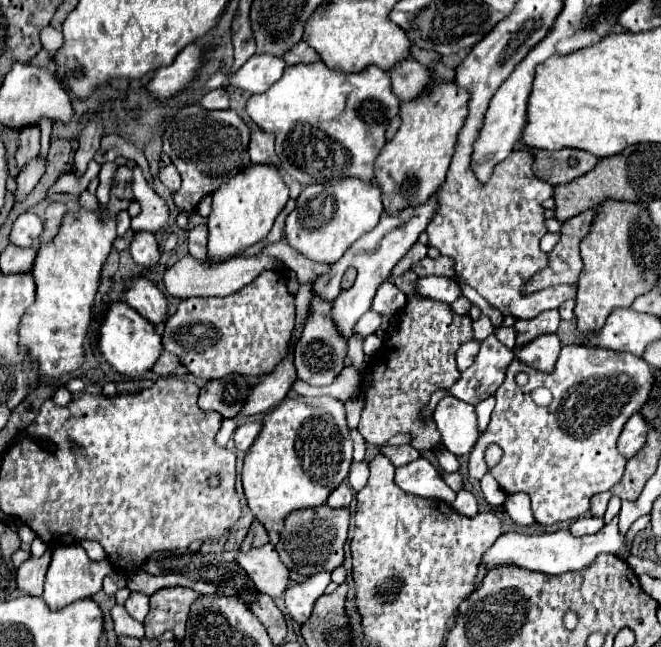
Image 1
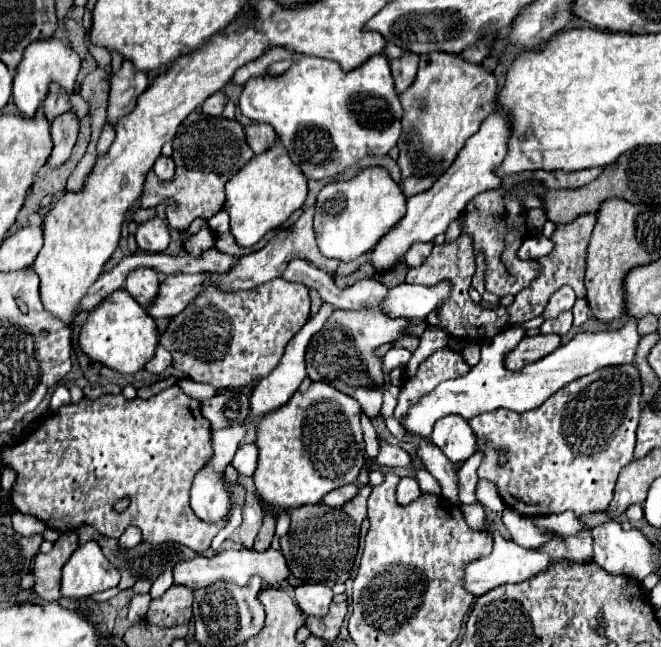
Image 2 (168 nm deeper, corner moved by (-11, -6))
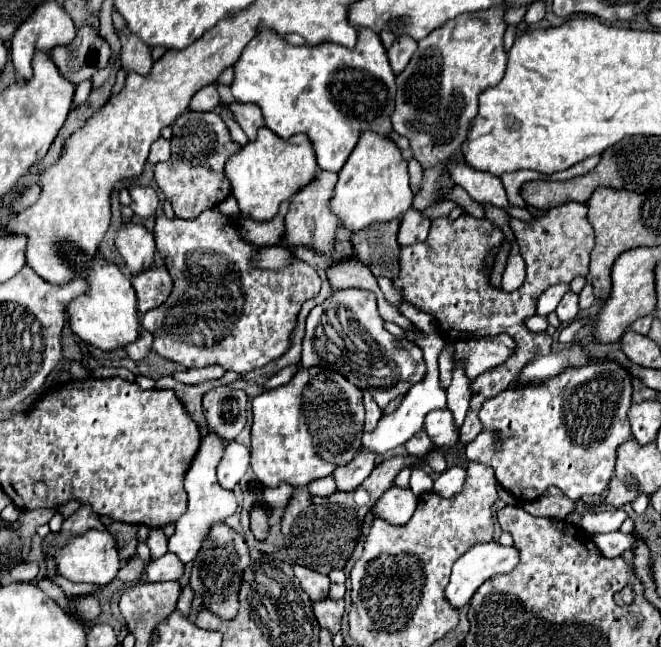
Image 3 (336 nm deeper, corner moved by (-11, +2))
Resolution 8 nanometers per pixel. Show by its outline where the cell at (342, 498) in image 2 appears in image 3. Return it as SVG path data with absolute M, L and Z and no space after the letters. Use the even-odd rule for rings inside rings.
M322 477L322 479L314 479L310 485L308 485L310 493L312 495L318 495L318 497L328 497L332 495L336 489L334 489L334 483L332 483L332 477Z

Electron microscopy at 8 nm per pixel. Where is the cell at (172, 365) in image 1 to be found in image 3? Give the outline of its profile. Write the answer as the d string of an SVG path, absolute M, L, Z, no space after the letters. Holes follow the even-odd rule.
M140 329L140 337L138 337L138 341L128 343L124 349L126 349L126 353L128 353L130 359L134 359L134 361L142 361L142 359L152 351L152 335L150 335L148 331Z

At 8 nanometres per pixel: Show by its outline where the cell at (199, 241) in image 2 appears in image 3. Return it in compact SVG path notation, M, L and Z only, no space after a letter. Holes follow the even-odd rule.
M208 209L198 219L180 219L158 215L154 225L156 249L166 261L166 269L174 281L170 297L156 309L142 317L142 327L154 335L152 349L170 361L184 365L186 369L198 369L208 365L222 365L228 371L240 375L264 367L270 361L282 357L290 349L290 333L296 327L296 317L304 301L312 299L320 291L318 273L304 261L292 259L286 269L260 269L252 265L252 259L260 251L258 245L248 243L238 229L240 221L228 217L220 209Z

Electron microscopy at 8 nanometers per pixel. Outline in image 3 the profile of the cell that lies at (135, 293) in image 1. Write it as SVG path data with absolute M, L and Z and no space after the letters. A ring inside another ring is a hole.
M124 223L116 233L116 249L126 261L130 273L140 273L148 269L154 261L154 237L140 223Z

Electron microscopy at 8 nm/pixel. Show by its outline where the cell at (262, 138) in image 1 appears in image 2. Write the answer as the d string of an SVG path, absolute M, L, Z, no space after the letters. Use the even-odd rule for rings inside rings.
M252 123L244 127L244 131L248 135L248 145L254 149L256 155L268 151L272 143L278 143L276 131L272 131L272 127L268 127L266 123Z

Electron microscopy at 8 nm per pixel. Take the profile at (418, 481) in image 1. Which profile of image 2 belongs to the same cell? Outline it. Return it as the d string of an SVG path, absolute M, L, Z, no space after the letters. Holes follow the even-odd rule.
M402 477L400 483L398 483L398 489L396 489L396 497L398 497L398 503L410 503L414 499L418 499L418 495L422 495L420 487L418 487L418 481L414 477Z

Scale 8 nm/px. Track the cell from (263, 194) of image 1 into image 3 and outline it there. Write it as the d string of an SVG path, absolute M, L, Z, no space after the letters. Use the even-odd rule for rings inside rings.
M260 127L256 139L246 143L242 151L232 155L226 163L226 175L232 183L232 195L236 197L240 211L248 213L256 221L272 219L278 213L280 203L290 199L300 187L308 185L316 177L316 171L316 153L306 135L280 139L266 127Z

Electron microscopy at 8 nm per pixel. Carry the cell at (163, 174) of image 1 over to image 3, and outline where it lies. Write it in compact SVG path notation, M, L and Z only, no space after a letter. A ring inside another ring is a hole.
M158 137L158 141L152 145L150 155L148 155L148 163L156 165L160 161L168 161L170 159L170 143L164 137Z

